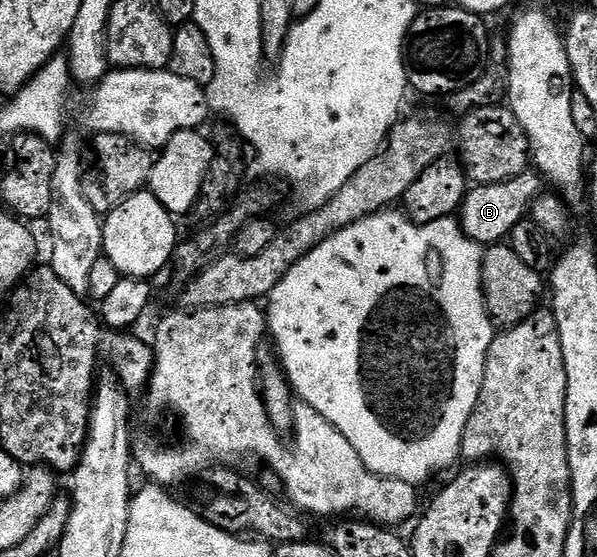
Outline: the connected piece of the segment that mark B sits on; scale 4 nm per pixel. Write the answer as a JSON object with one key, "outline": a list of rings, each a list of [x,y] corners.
{"outline":[[[527,171],[500,183],[474,185],[467,192],[460,210],[460,224],[464,235],[483,247],[505,242],[512,227],[520,223],[530,212],[530,205],[543,192],[543,178],[537,172]]]}

